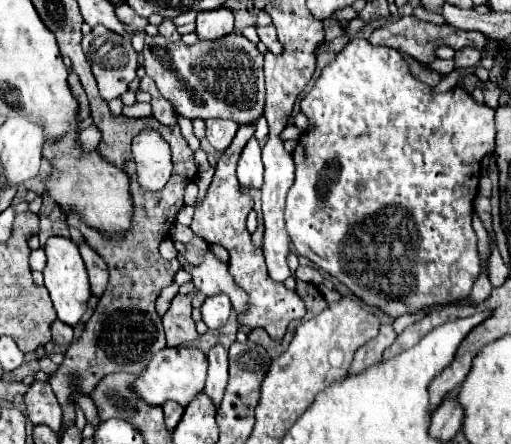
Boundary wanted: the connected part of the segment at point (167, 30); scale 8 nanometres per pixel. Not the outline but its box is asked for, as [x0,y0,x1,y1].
[160,19,180,43]

